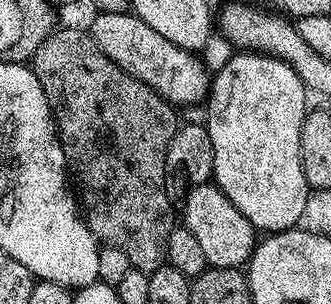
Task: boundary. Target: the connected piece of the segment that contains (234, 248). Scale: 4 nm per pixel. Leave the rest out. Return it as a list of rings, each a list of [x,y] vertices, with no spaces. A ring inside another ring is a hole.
[[[215,182],[199,183],[197,187],[192,188],[184,196],[182,206],[183,226],[188,227],[190,233],[194,233],[195,239],[200,242],[209,267],[240,269],[252,258],[258,242],[258,232],[249,219],[238,210],[238,205],[234,205],[234,201],[230,201],[230,197],[226,197],[226,193],[222,193],[222,189],[217,187]]]

